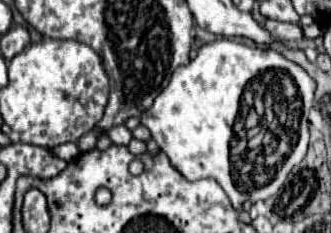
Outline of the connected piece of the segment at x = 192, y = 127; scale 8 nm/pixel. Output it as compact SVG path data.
M219 38L215 42L203 44L197 56L187 66L179 66L173 72L167 88L155 98L155 104L141 114L141 124L149 128L153 140L157 142L159 150L169 156L173 168L191 182L201 178L217 180L217 184L229 196L235 212L249 210L257 200L271 198L283 186L291 168L305 156L305 144L299 144L297 152L289 152L289 158L285 158L285 166L277 170L277 178L273 178L273 182L265 182L265 186L261 186L261 190L253 190L253 194L241 194L241 190L233 186L233 178L229 174L229 142L233 138L233 122L237 118L241 94L253 78L271 68L285 70L291 78L303 80L297 82L297 94L301 94L301 98L307 86L313 92L313 78L301 66L287 60L273 48L263 50L259 46L247 46L227 38Z

